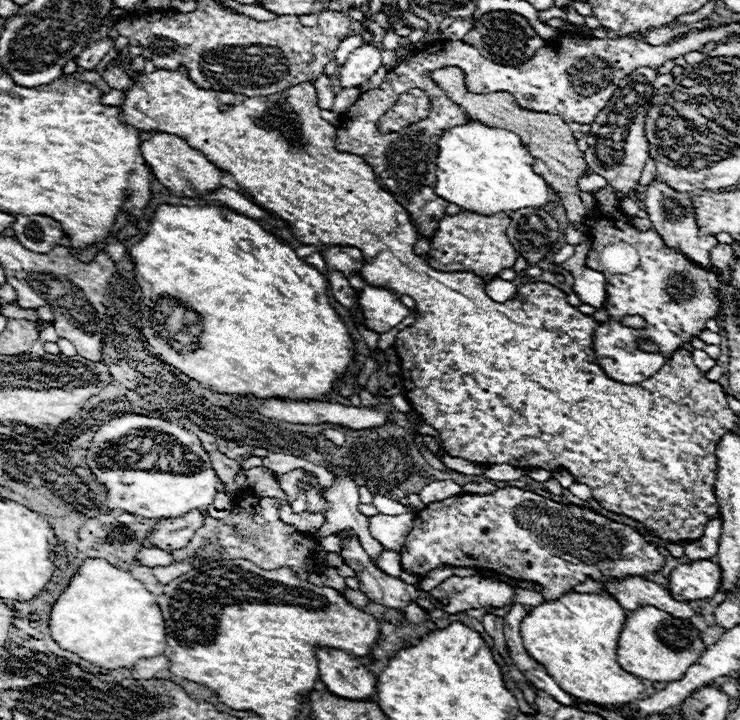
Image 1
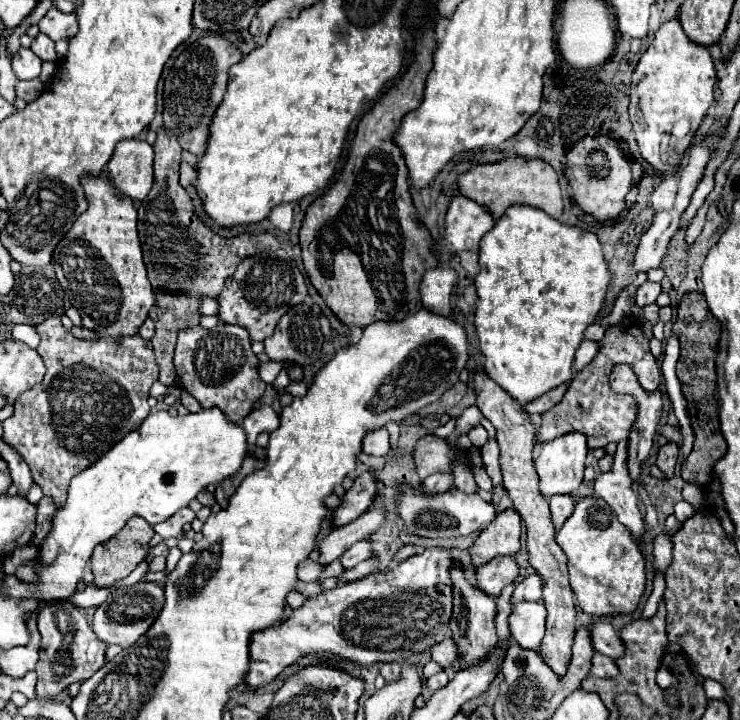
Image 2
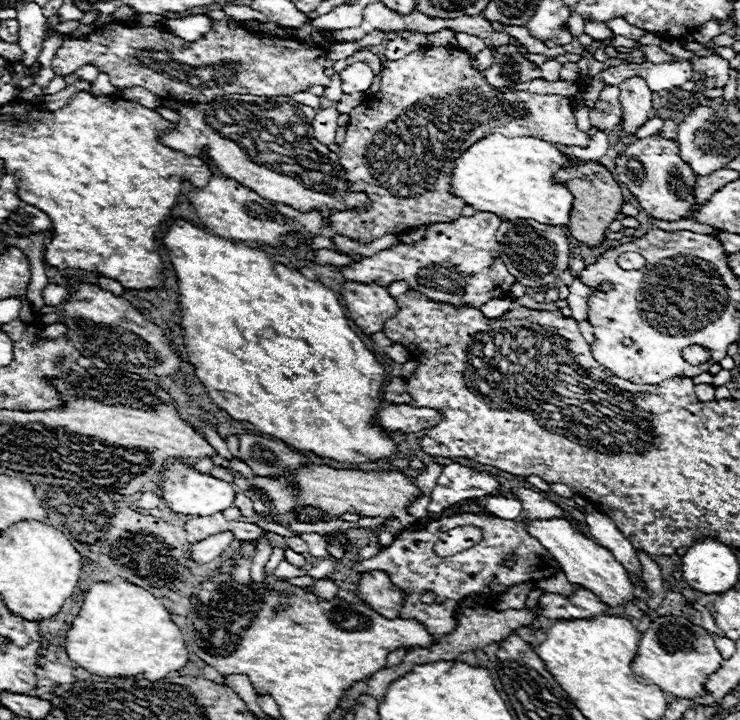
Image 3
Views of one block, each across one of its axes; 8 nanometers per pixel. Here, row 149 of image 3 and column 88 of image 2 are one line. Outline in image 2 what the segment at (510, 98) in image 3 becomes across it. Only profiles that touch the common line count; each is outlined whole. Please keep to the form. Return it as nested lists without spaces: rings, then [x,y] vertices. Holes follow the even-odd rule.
[[[56,316],[38,324],[36,330],[42,338],[36,350],[44,358],[46,376],[38,386],[20,394],[20,398],[14,402],[14,414],[2,422],[2,440],[16,448],[16,452],[30,466],[34,482],[42,488],[43,494],[58,504],[58,498],[66,498],[68,484],[76,472],[82,472],[88,468],[88,464],[96,462],[96,458],[104,456],[104,446],[116,444],[124,434],[136,430],[150,414],[148,392],[158,378],[158,366],[154,360],[152,342],[144,340],[140,334],[124,338],[80,340],[72,336],[72,332],[66,332]]]

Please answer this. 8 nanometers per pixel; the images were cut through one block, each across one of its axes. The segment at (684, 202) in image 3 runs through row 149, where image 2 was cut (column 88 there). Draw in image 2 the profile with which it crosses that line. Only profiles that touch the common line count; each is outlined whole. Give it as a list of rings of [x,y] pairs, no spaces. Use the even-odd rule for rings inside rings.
[[[66,600],[44,604],[40,608],[38,630],[42,634],[42,650],[36,666],[40,676],[36,684],[36,700],[54,700],[66,686],[88,680],[106,662],[106,644],[96,638],[82,610]]]

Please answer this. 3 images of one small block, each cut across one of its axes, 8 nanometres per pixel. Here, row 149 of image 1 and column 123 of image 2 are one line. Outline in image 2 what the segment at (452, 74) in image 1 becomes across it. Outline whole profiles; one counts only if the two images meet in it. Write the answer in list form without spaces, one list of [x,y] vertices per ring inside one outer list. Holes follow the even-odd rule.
[[[134,516],[132,520],[128,520],[128,524],[116,536],[112,536],[112,540],[98,544],[94,548],[92,558],[90,558],[90,566],[92,566],[92,572],[94,572],[96,586],[106,588],[106,586],[112,586],[116,580],[126,578],[146,558],[146,554],[150,550],[152,536],[154,536],[154,528],[146,520],[142,520],[140,516]]]

